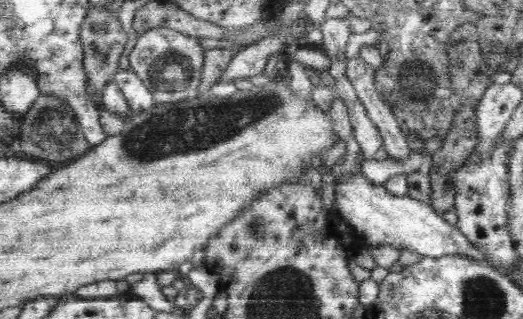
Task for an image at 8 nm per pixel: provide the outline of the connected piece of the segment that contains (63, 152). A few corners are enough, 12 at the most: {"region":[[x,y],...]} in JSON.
{"region":[[40,93],[22,118],[21,156],[68,159],[88,144],[70,105]]}

